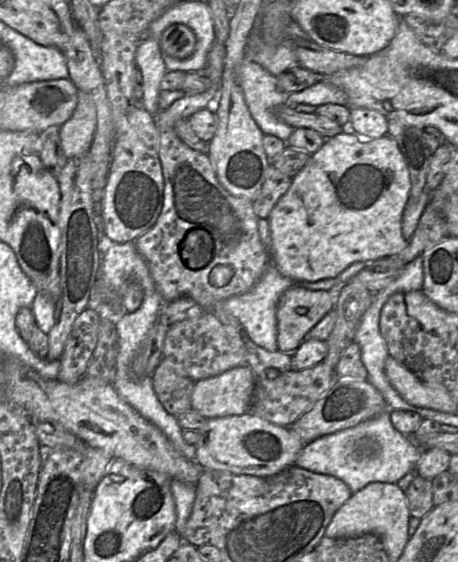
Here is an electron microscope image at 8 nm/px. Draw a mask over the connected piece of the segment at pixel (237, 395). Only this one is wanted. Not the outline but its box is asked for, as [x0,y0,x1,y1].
[191,366,255,419]

